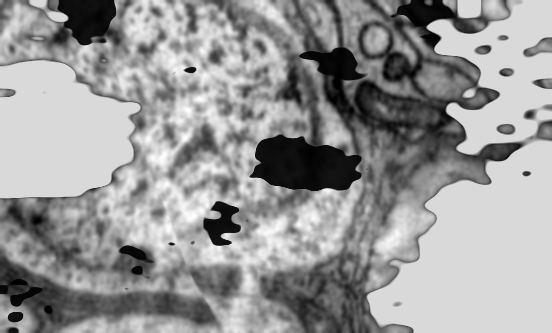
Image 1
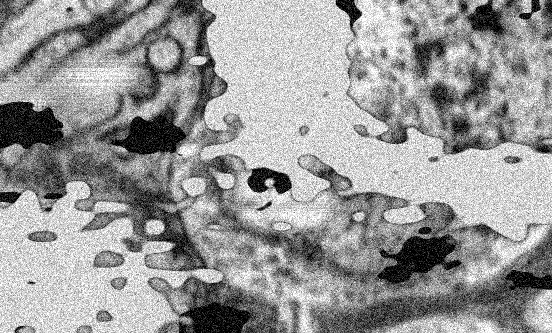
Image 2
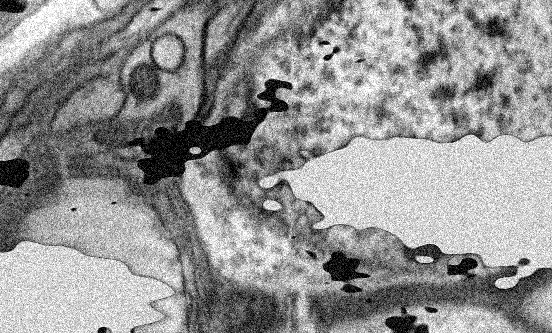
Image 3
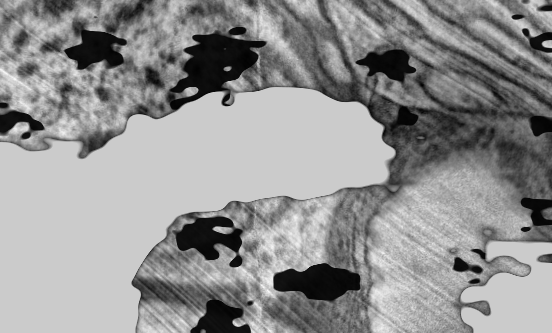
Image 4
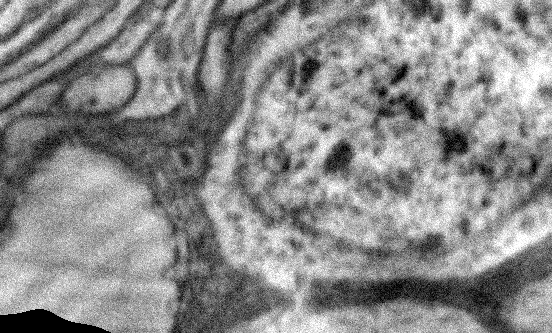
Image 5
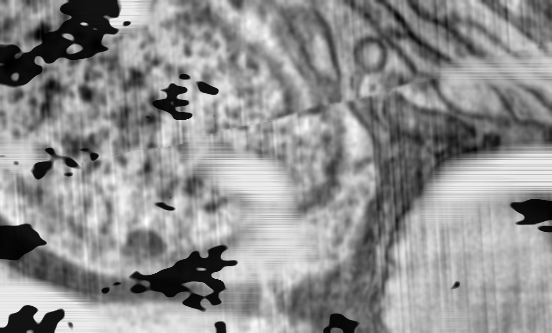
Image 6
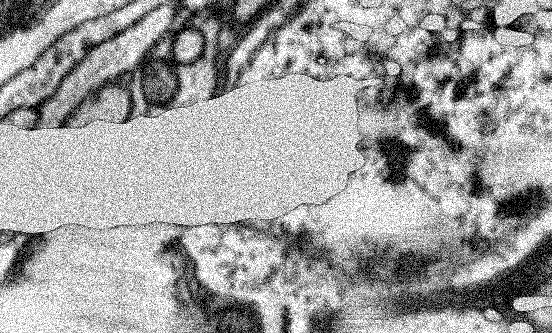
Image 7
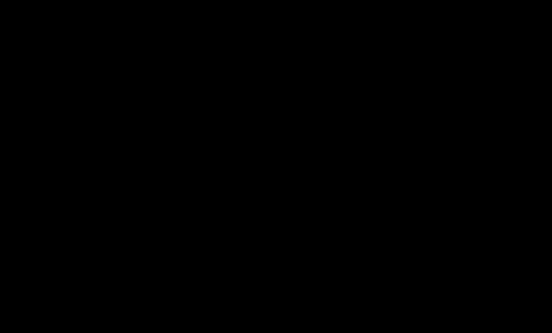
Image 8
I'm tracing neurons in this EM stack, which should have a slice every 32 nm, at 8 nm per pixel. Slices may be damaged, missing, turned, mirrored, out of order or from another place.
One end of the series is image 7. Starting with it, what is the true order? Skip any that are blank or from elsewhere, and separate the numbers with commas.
7, 2, 3, 1, 6, 4, 5

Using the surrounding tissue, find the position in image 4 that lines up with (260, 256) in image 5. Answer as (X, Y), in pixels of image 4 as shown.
(288, 259)

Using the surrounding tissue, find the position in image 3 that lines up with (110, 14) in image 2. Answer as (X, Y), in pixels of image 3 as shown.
(120, 12)

